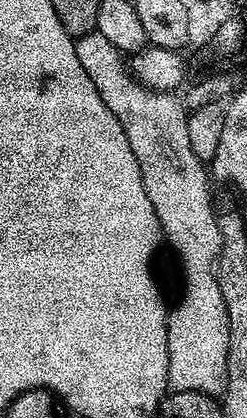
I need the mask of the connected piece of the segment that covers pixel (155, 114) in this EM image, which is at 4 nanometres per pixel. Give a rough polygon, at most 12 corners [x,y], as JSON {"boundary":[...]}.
{"boundary":[[97,30],[74,49],[140,162],[182,267],[167,387],[225,391],[228,310],[207,165],[177,95]]}

